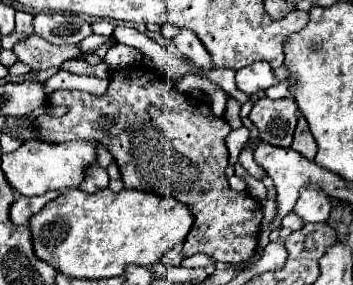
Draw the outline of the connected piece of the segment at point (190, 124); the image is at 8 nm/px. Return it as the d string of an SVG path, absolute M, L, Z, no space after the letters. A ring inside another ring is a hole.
M138 64L134 66L130 80L112 78L106 94L102 96L92 96L82 90L56 90L48 96L48 106L68 108L64 116L42 114L34 118L38 136L56 144L102 138L98 118L102 114L114 118L114 138L106 148L112 152L122 172L124 188L172 196L186 204L194 216L192 230L182 246L184 258L206 254L214 262L234 264L254 254L262 222L261 204L256 204L248 194L236 194L230 190L224 170L228 166L226 136L232 128L224 118L206 116L212 114L210 104L176 92L158 70ZM150 104L162 106L164 114L160 118L152 118L148 114Z

